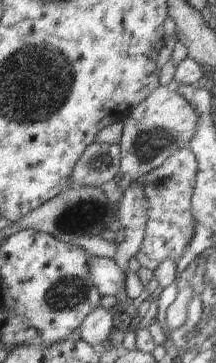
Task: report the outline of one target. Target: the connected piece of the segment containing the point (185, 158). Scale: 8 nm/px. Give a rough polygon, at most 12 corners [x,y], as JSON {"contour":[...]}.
{"contour":[[176,151],[137,183],[148,201],[140,267],[177,261],[192,238],[198,161]]}

